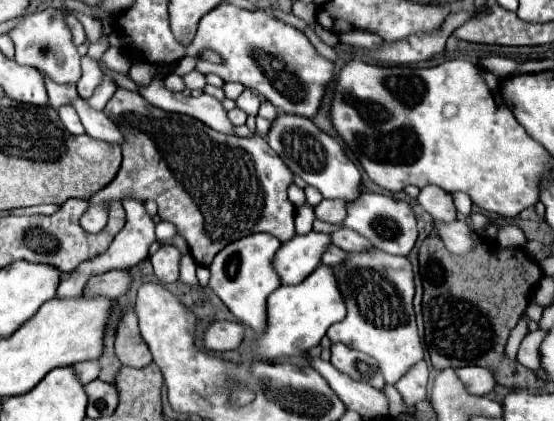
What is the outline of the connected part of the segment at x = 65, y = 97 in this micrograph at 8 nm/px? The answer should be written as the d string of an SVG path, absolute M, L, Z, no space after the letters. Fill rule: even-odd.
M41 73L43 79L45 79L45 85L47 85L47 91L49 91L49 105L51 107L61 107L65 103L69 103L71 99L77 97L77 89L75 89L75 83L65 83L59 85L55 83L51 77L47 77L45 73Z

